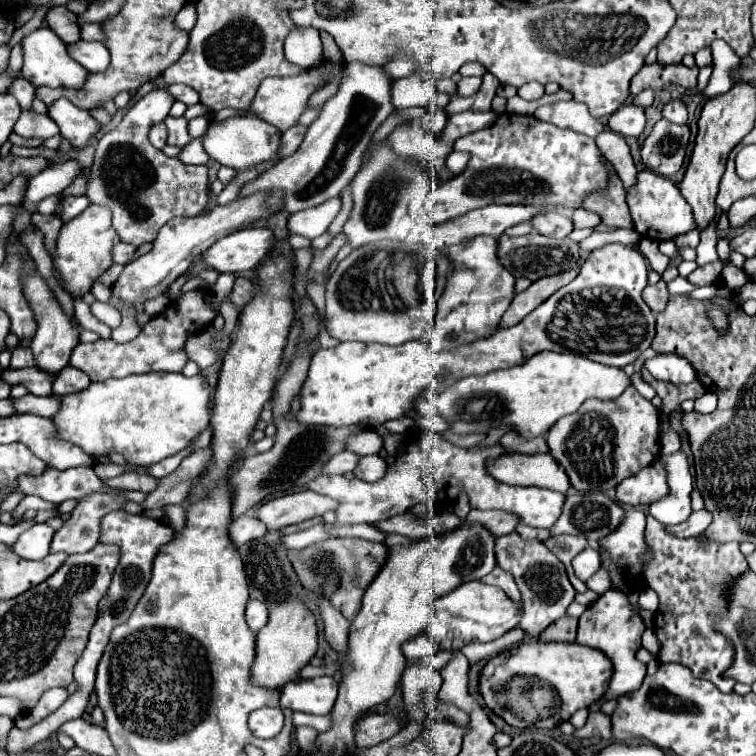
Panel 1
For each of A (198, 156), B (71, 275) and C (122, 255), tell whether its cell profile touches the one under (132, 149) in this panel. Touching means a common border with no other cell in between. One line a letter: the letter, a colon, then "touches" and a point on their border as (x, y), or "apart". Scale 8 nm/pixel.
A: touches (189, 164)
B: touches (112, 218)
C: touches (130, 243)

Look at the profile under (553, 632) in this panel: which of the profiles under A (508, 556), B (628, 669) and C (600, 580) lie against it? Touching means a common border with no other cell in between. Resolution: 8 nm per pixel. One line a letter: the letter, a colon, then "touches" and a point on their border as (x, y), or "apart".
A: touches (551, 624)
B: touches (576, 630)
C: apart

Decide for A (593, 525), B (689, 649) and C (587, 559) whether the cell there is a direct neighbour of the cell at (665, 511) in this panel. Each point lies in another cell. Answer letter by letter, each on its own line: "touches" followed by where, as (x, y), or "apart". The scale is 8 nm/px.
A: apart
B: touches (657, 519)
C: apart

